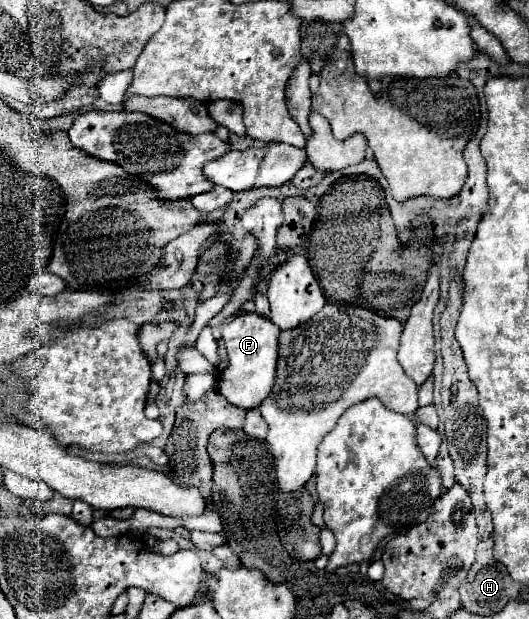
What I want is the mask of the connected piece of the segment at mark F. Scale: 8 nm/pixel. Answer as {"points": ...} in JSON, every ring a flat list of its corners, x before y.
{"points":[[238,314,224,324,222,338,228,350,228,366,216,378,216,390,234,406,252,410,262,404,274,386,274,372,278,362,278,334,280,328,258,314]]}

